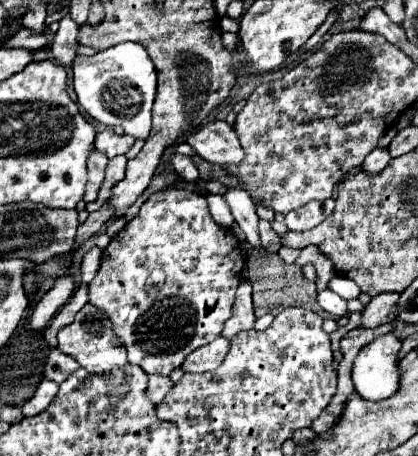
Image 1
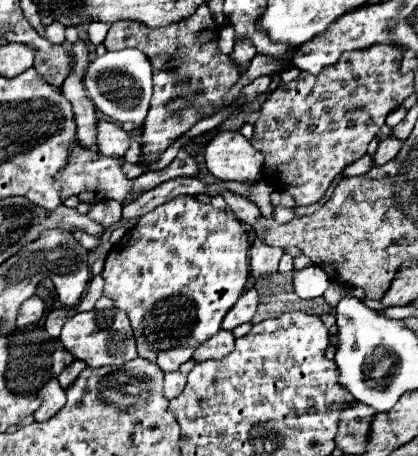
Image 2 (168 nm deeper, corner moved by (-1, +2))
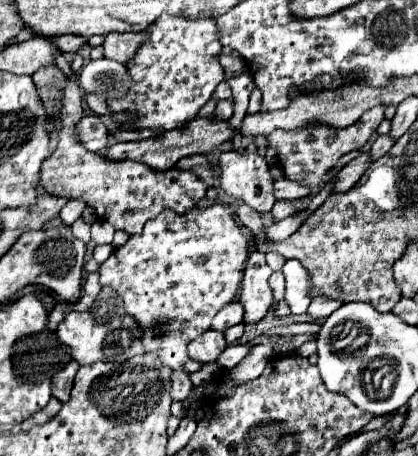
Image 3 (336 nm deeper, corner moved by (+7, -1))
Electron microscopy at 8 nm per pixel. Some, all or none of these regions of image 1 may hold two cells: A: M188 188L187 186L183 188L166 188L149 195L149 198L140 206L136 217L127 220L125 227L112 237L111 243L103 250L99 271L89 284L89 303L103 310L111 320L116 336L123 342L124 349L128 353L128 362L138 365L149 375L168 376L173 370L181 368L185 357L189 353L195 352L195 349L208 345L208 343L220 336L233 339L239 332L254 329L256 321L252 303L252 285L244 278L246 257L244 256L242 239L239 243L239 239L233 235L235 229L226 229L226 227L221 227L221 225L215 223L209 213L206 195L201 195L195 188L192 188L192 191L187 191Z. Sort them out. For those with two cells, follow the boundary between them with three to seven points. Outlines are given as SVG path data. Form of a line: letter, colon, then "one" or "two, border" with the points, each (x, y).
A: two, border (243, 277), (235, 291), (232, 312), (223, 323), (222, 335)

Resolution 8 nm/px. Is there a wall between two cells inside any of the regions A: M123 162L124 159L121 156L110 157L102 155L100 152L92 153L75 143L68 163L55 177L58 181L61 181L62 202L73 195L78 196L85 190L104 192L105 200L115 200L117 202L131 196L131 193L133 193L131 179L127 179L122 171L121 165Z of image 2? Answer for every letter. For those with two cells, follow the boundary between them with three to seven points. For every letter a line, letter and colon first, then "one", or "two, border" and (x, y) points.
A: one

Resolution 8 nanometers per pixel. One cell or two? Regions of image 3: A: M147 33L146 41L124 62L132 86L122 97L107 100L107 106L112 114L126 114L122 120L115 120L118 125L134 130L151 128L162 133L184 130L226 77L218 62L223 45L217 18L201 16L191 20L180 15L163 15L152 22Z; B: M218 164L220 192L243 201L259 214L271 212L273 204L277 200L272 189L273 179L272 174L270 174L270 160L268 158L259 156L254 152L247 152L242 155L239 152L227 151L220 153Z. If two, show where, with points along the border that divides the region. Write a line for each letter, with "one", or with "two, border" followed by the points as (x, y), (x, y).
A: one
B: one

